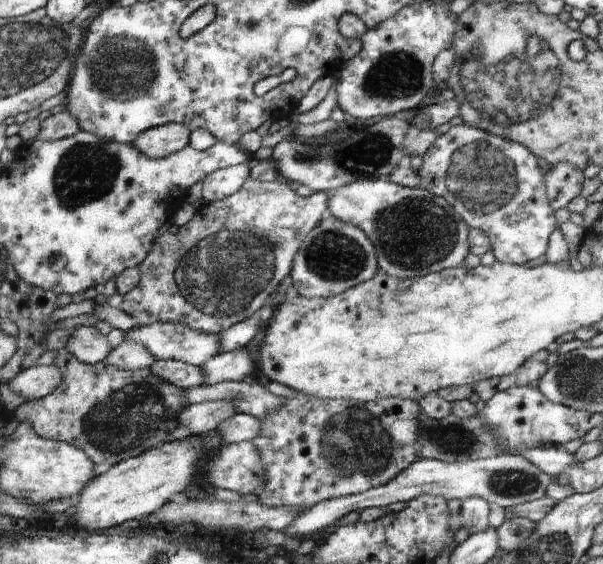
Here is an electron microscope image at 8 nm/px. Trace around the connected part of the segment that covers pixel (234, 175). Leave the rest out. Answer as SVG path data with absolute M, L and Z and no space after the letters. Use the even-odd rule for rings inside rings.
M245 161L243 164L219 169L208 174L203 181L202 198L210 203L231 196L240 190L244 182L251 176L250 168L251 163Z

